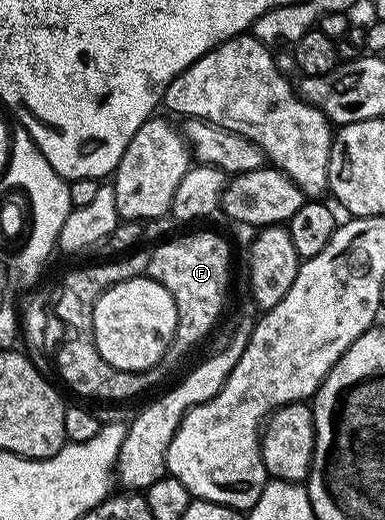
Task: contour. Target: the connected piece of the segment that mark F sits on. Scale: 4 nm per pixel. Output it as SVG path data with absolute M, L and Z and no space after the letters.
M195 230L192 234L171 238L168 242L161 243L159 247L154 247L146 273L153 281L167 289L169 296L173 296L177 308L177 328L167 355L158 366L152 366L150 370L118 370L104 360L101 352L97 352L90 337L75 336L72 342L64 341L53 355L54 369L56 371L59 369L64 384L73 393L80 394L83 398L104 398L107 402L123 402L126 398L135 398L138 394L145 393L150 386L157 385L178 364L179 358L185 357L214 328L215 321L222 316L223 301L227 298L227 281L231 278L231 246L221 235L214 234L211 230Z

